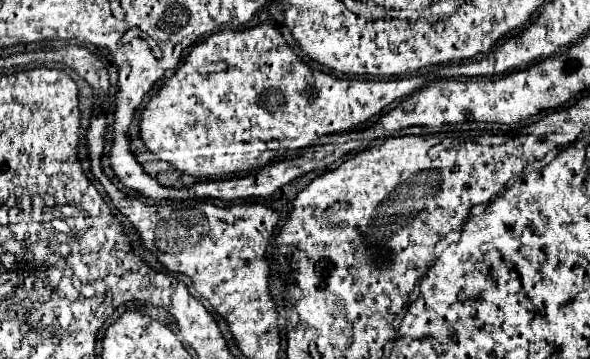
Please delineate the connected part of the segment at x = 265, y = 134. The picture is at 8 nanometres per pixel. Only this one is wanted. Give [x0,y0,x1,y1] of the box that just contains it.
[140,23,428,177]

